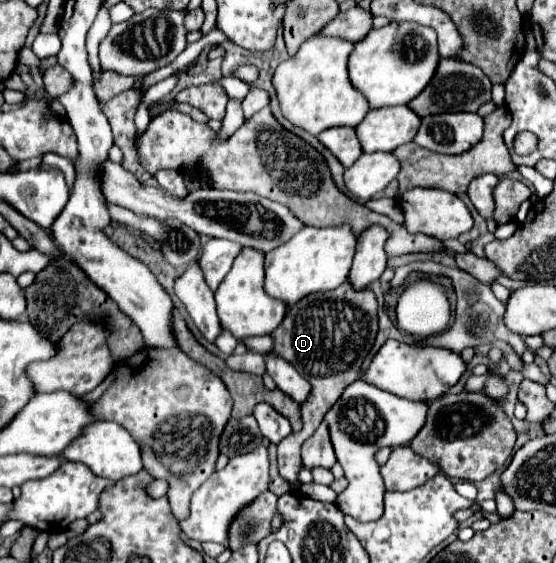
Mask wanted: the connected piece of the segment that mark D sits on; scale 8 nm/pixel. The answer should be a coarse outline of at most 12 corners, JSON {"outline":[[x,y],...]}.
{"outline":[[372,290],[304,296],[272,352],[312,384],[304,428],[278,444],[300,490],[300,446],[358,378],[378,332]]}

